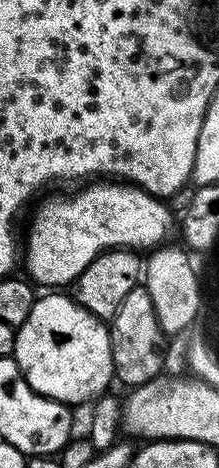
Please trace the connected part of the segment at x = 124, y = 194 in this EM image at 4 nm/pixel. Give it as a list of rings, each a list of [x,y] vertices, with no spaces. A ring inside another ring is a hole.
[[[89,182],[78,187],[74,196],[53,196],[37,208],[29,224],[29,237],[23,248],[23,268],[29,271],[28,279],[34,285],[46,284],[46,289],[57,290],[60,284],[72,285],[90,266],[93,259],[108,249],[152,250],[166,243],[169,227],[174,227],[175,216],[169,213],[164,199],[155,197],[133,184],[124,182]]]

